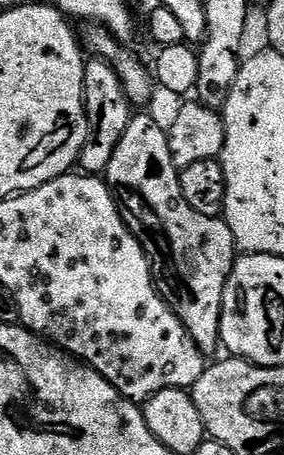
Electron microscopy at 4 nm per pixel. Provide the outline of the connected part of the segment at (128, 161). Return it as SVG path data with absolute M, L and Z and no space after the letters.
M133 115L132 121L126 126L126 134L122 134L122 142L118 142L114 150L114 158L110 158L106 183L116 197L124 225L134 234L134 238L148 256L148 262L152 266L152 279L156 282L161 298L180 319L201 352L211 354L215 348L219 349L222 298L232 267L238 259L236 239L226 221L215 216L198 214L198 210L194 210L194 206L190 206L190 202L182 198L180 173L168 145L165 125L160 125L148 116Z

